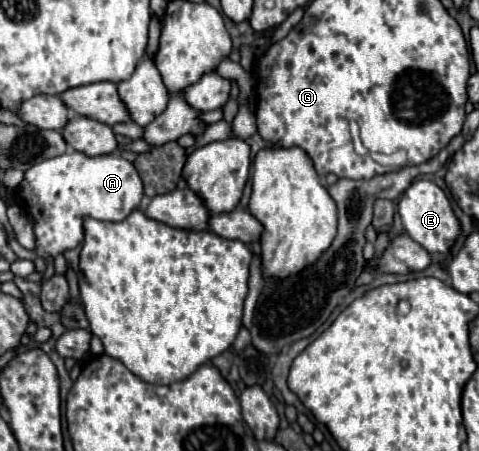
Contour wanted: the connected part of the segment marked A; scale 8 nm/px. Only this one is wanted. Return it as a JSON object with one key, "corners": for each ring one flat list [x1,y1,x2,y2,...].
{"corners":[[68,151,30,167,18,185,18,193,34,221,34,255,40,259,54,259,56,255,74,249,84,239,82,219,86,215,104,221,122,221,144,197,142,181,130,161,116,153,88,157,78,151]]}

